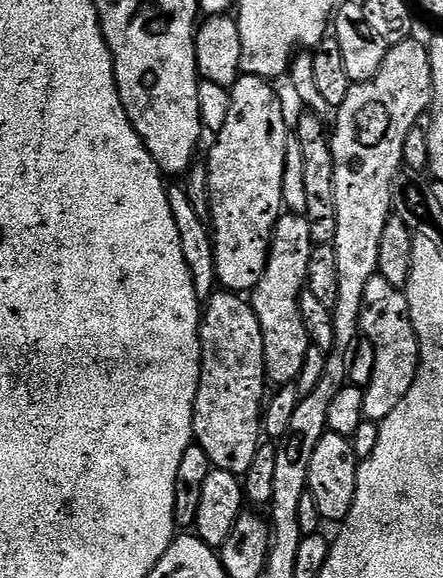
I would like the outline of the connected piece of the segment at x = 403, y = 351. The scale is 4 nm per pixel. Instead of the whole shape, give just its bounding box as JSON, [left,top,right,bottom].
[359,275,419,423]

